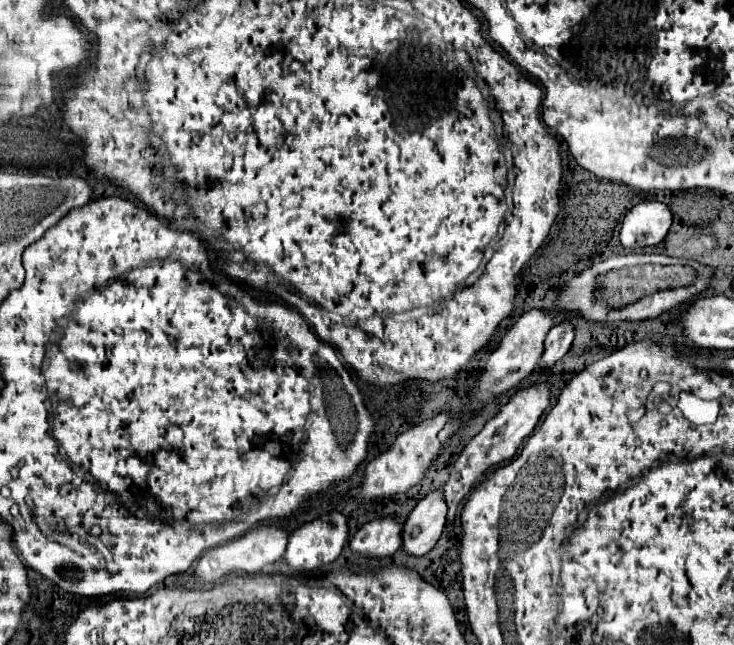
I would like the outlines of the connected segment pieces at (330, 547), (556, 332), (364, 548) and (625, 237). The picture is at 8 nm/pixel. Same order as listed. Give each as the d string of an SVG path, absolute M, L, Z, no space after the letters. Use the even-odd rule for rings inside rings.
M332 511L328 515L322 515L310 523L304 523L302 527L298 527L290 535L284 555L286 555L286 561L292 565L292 569L296 569L300 573L310 573L310 571L316 571L316 569L332 563L340 555L346 541L348 541L346 517L340 511Z
M564 319L558 325L554 325L544 341L544 355L538 363L538 367L552 367L556 361L560 361L564 357L564 353L570 349L574 341L574 325Z
M398 517L374 519L366 523L350 541L352 551L372 557L394 555L402 547L404 521Z
M642 201L632 207L620 229L620 243L626 249L658 245L672 225L670 209L660 201Z

